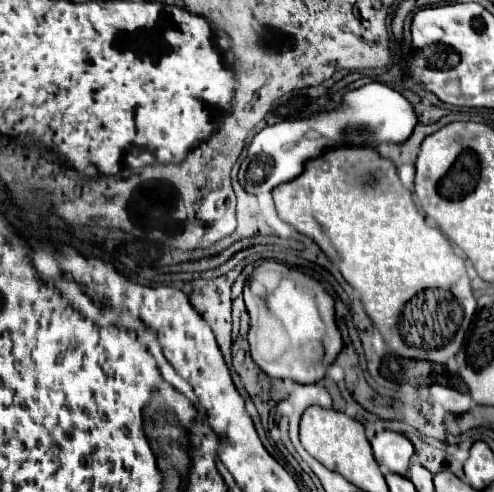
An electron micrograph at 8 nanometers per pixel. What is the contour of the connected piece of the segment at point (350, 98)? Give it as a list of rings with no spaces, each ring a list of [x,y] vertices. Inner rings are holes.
[[[373,81],[355,91],[345,93],[343,105],[339,109],[333,109],[329,113],[315,113],[307,119],[283,121],[259,131],[247,147],[247,157],[239,167],[237,179],[239,185],[251,195],[273,191],[277,185],[287,183],[295,179],[299,173],[303,173],[303,163],[307,159],[313,159],[315,155],[321,155],[327,149],[335,149],[345,143],[357,145],[365,139],[371,139],[375,143],[403,143],[405,139],[409,139],[417,123],[419,121],[415,107],[401,93],[397,93],[389,85]],[[347,127],[367,127],[367,133],[349,135]]]

